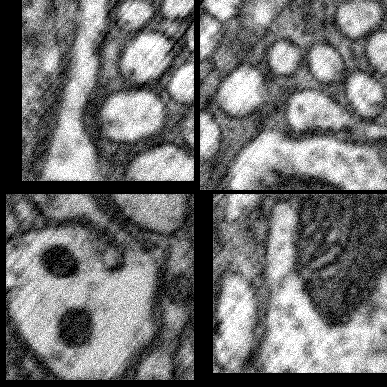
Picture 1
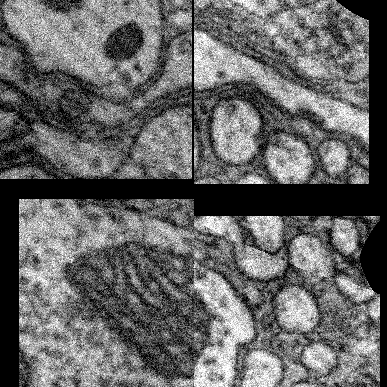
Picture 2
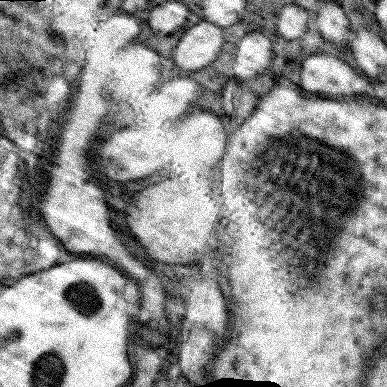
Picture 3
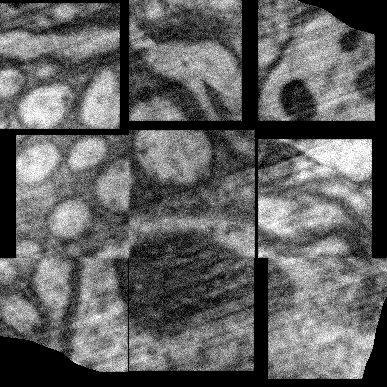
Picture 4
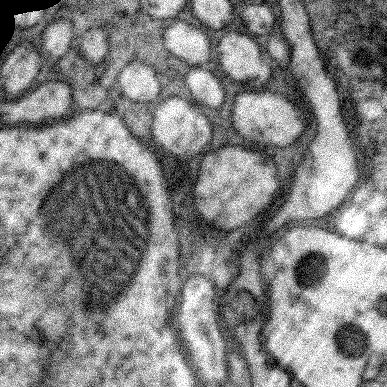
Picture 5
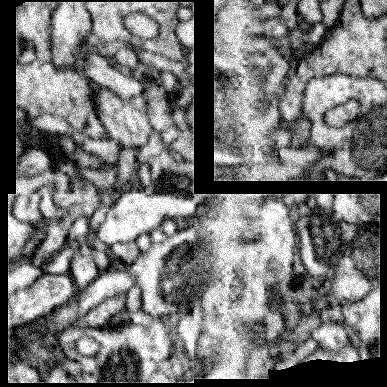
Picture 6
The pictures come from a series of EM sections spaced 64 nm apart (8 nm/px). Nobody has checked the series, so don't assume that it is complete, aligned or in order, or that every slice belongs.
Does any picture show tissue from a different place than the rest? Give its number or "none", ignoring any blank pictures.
6

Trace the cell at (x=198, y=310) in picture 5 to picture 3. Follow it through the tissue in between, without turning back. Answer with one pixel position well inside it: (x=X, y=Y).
(x=206, y=315)

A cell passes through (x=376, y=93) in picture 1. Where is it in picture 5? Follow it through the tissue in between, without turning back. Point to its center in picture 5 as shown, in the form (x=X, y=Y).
(x=18, y=72)

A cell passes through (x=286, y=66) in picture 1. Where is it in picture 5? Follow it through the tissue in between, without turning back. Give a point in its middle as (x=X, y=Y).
(x=94, y=44)

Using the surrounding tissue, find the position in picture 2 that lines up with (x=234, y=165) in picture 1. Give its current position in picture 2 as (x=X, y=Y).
(x=224, y=287)

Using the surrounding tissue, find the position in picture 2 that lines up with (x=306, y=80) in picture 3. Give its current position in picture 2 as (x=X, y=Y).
(x=261, y=357)

